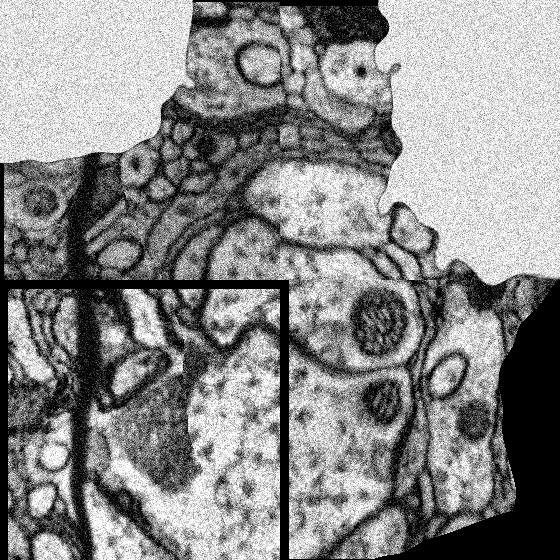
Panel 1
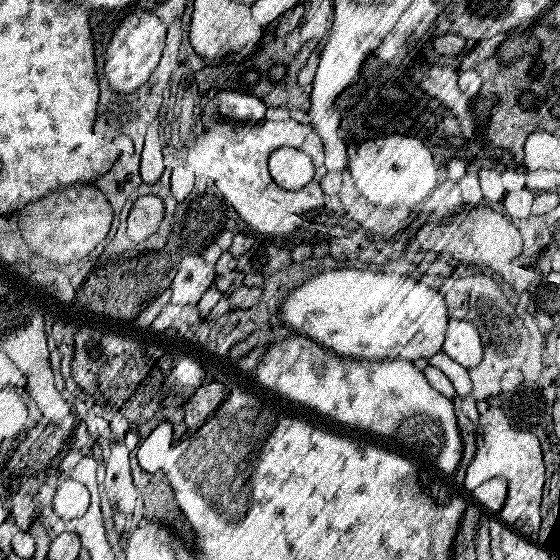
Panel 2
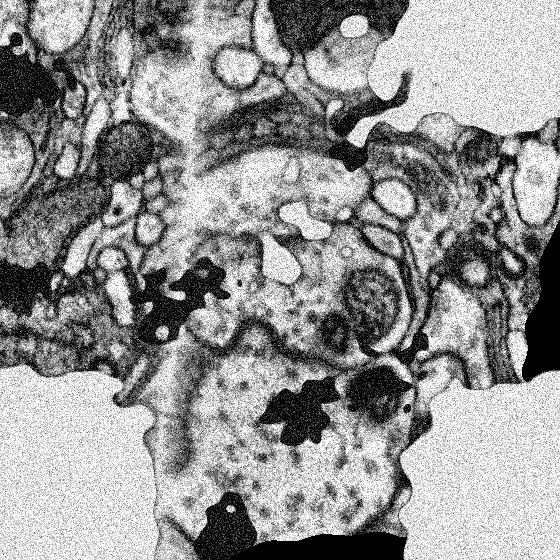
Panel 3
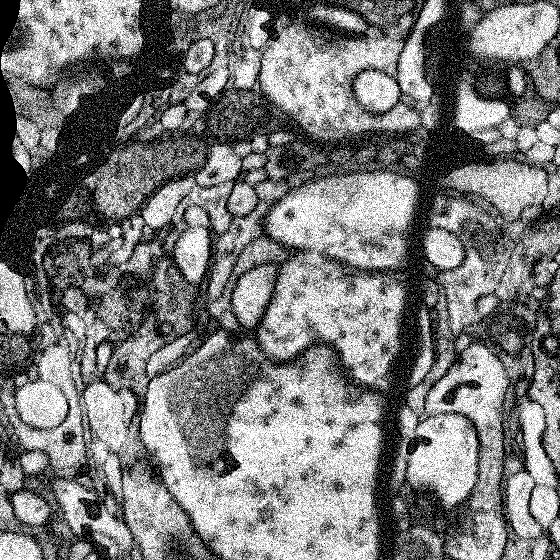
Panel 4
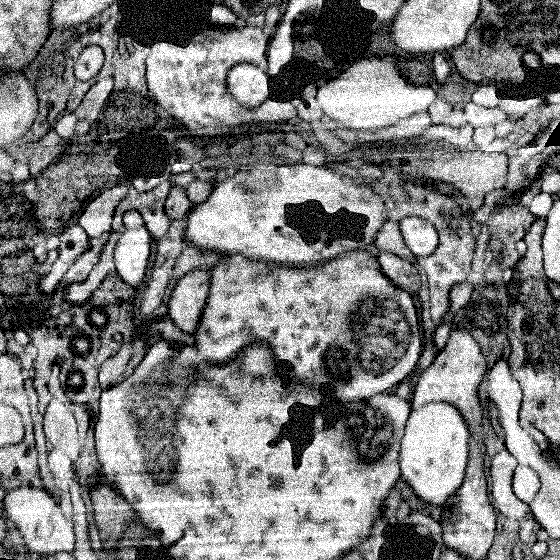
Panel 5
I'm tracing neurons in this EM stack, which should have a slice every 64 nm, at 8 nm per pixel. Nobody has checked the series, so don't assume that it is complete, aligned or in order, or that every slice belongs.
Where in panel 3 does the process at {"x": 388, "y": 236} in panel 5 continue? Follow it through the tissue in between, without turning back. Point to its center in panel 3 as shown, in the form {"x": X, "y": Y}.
{"x": 370, "y": 212}

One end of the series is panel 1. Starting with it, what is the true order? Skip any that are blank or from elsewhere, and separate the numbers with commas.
1, 2, 3, 4, 5

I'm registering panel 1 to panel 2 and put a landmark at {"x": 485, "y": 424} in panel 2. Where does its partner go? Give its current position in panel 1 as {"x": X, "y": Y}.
{"x": 443, "y": 303}

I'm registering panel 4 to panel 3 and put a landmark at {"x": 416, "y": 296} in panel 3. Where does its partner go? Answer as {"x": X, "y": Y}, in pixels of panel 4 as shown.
{"x": 442, "y": 350}

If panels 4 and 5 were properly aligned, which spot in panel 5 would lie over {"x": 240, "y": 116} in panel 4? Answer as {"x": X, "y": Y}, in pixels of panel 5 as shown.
{"x": 132, "y": 119}

